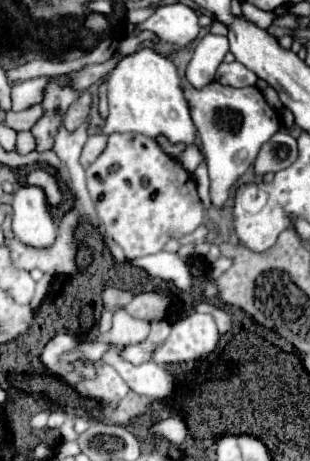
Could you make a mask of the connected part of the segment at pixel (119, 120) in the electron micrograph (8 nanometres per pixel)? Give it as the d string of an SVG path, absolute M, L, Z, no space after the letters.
M142 47L130 55L124 55L118 61L118 65L112 69L108 79L108 105L110 105L110 115L106 119L106 125L101 129L104 134L134 131L146 137L166 135L172 143L182 141L190 147L180 157L176 157L176 161L190 173L194 173L200 161L204 159L204 155L196 147L196 137L194 137L196 127L190 119L190 109L184 97L182 79L176 71L176 65L158 51L150 47Z

